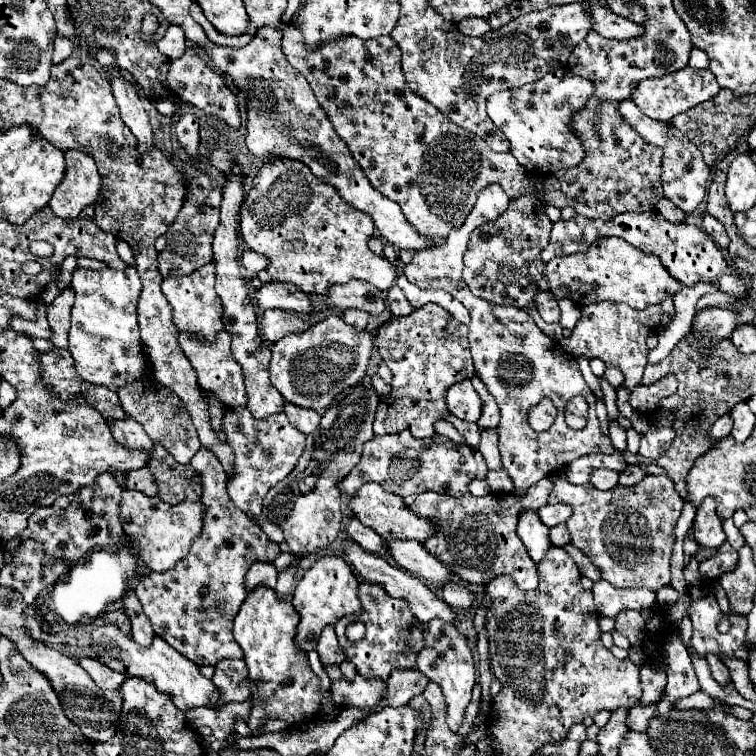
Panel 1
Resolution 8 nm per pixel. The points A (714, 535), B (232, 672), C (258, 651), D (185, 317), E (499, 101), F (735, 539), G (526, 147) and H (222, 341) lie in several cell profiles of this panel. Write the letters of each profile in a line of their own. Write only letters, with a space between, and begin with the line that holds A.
A
B
C
D
E G
F
H

